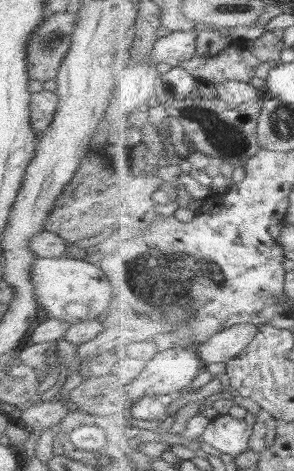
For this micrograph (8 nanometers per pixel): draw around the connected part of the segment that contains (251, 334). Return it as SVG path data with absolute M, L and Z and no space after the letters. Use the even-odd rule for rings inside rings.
M239 324L214 335L196 350L207 364L228 363L253 343L253 339L259 335L259 329L260 326L255 324Z

